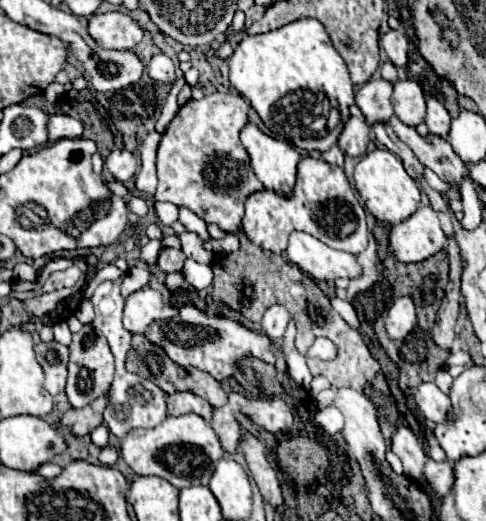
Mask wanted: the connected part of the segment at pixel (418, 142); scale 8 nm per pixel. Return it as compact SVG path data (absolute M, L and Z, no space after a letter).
M392 116L388 124L392 126L394 134L416 154L416 158L432 172L436 172L442 180L450 184L460 184L462 176L468 174L466 164L460 160L460 156L454 152L446 138L430 132L426 136L420 136L416 128L402 124L398 116Z

